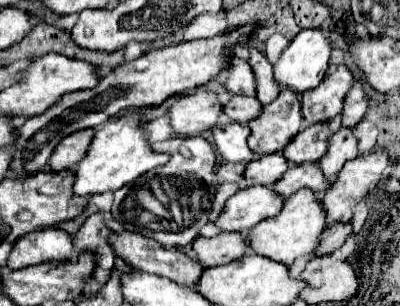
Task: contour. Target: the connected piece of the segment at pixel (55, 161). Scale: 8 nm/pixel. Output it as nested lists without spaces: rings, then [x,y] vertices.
[[[80,130],[80,132],[72,132],[68,134],[52,152],[50,158],[50,168],[54,172],[60,170],[70,170],[74,168],[80,160],[84,160],[90,144],[92,144],[92,136],[94,130]]]

